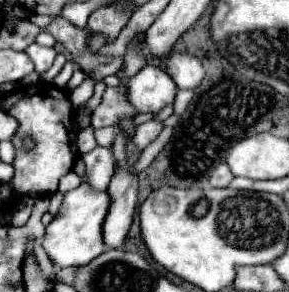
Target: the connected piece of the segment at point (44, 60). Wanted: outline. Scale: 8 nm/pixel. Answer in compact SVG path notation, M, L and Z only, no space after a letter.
M37 43L29 45L29 47L25 49L25 53L33 59L37 73L45 73L45 71L53 65L53 61L55 61L55 57L57 57L57 51L55 51L53 47L41 47L41 45L37 45Z

